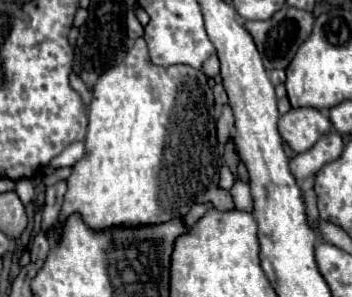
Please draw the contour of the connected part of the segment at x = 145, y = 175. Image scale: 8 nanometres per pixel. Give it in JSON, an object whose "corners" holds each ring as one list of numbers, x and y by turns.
{"corners":[[143,37,135,41,119,65,99,77,89,105,85,155,73,165,67,179,69,187,59,219,47,231,49,241,61,239,63,225,73,213,79,213,89,229,111,229,113,225,159,225,161,221,173,221,173,217,167,217,157,203,157,181,169,115,185,77,187,71,183,65,153,65]]}

